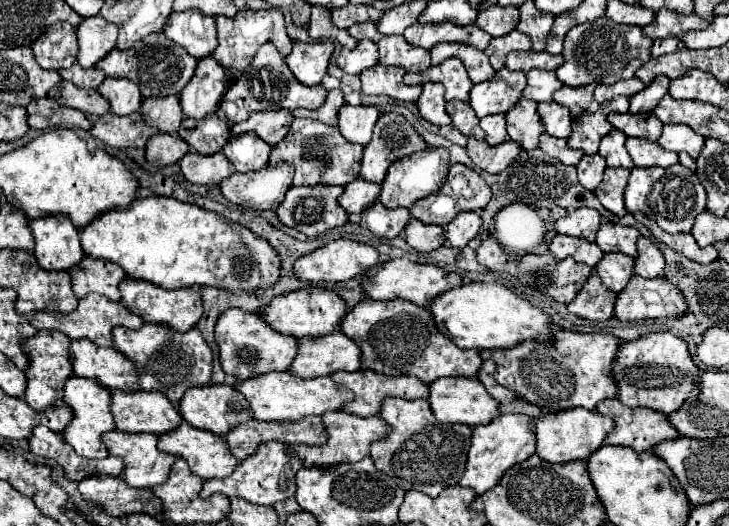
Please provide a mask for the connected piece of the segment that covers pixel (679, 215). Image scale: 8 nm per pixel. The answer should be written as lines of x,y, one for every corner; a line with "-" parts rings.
681,163
673,167
649,167
649,169
631,169
629,183
625,187
625,209
629,213
641,211
653,219
667,233
691,233
693,221
699,213
705,211
707,193
697,175
691,169
685,169

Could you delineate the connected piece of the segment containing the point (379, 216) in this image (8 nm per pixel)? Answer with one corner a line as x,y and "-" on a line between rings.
375,201
369,209
361,213
361,227
369,229
373,235
381,239
397,237
405,229
407,221
409,221
409,209
405,207
389,209
379,201

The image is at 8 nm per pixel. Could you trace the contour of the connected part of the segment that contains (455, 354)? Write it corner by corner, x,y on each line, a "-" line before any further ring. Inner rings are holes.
361,299
347,311
339,329
361,349
361,369
383,375
413,375
425,385
439,377
475,377
483,359
477,349
463,351
441,335
431,313
409,301

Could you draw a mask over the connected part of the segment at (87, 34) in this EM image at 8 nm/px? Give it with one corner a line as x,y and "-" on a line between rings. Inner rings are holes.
101,15
83,19
77,27
77,61
81,63
81,67
93,67
99,59
103,59
115,47
119,35
117,31
117,25
105,21

